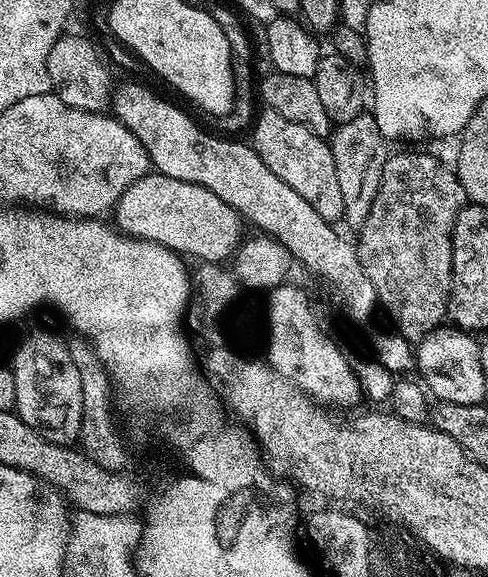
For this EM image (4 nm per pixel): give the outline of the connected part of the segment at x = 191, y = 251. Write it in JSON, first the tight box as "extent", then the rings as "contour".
{"extent":[114,174,241,262],"contour":[[[149,174],[131,184],[120,195],[114,215],[115,227],[124,235],[161,244],[185,258],[193,256],[196,262],[227,261],[241,239],[240,213],[218,198],[218,194],[197,184],[159,174]]]}

